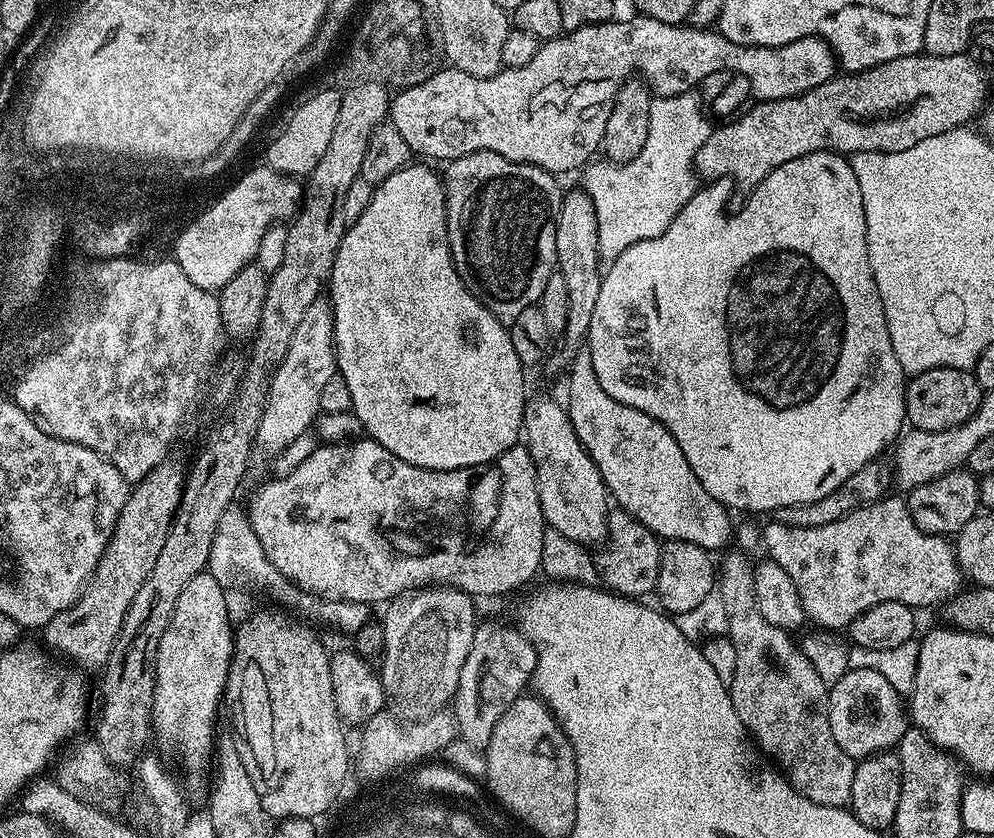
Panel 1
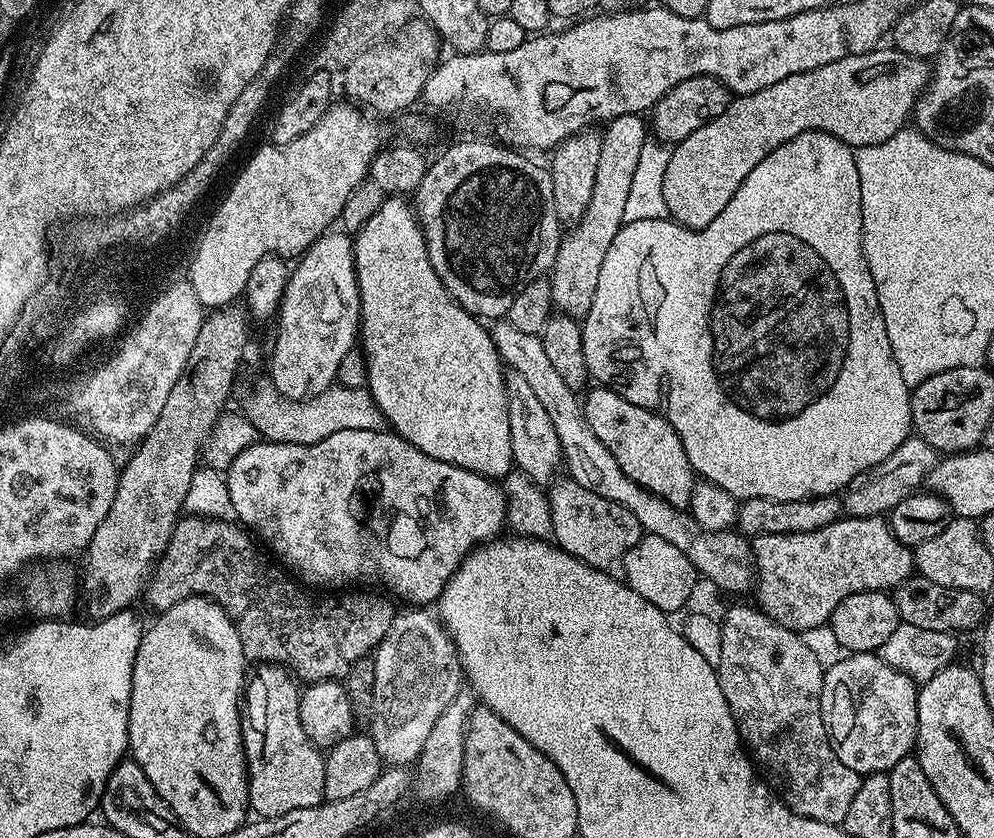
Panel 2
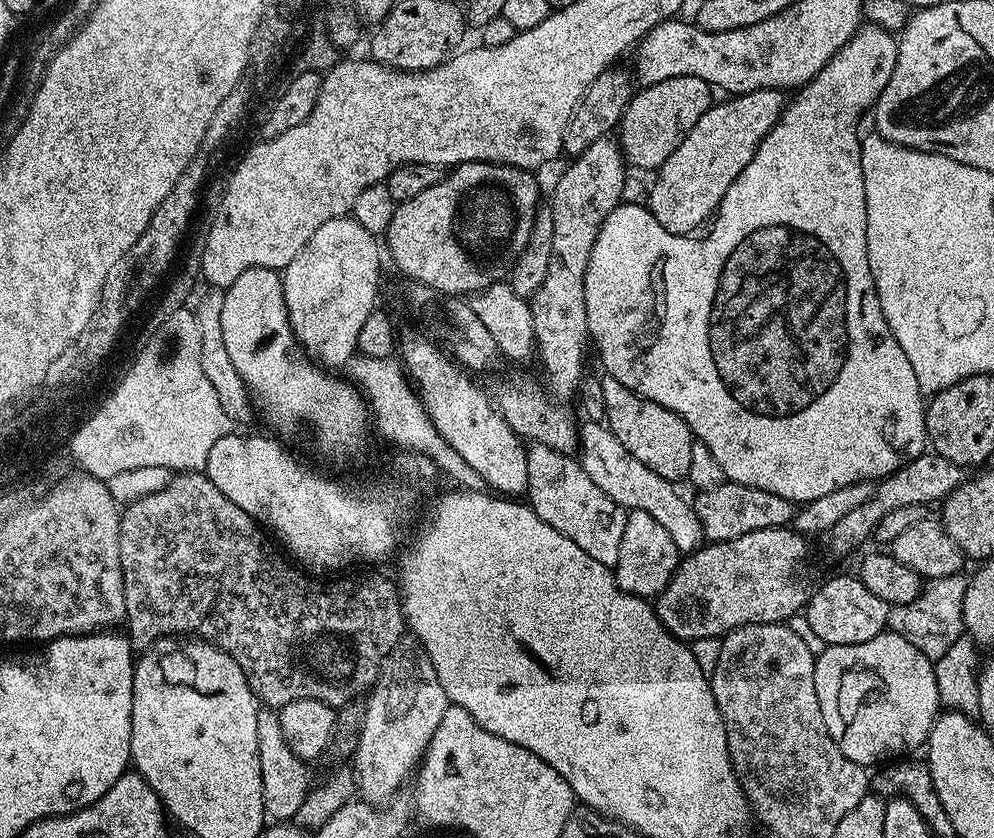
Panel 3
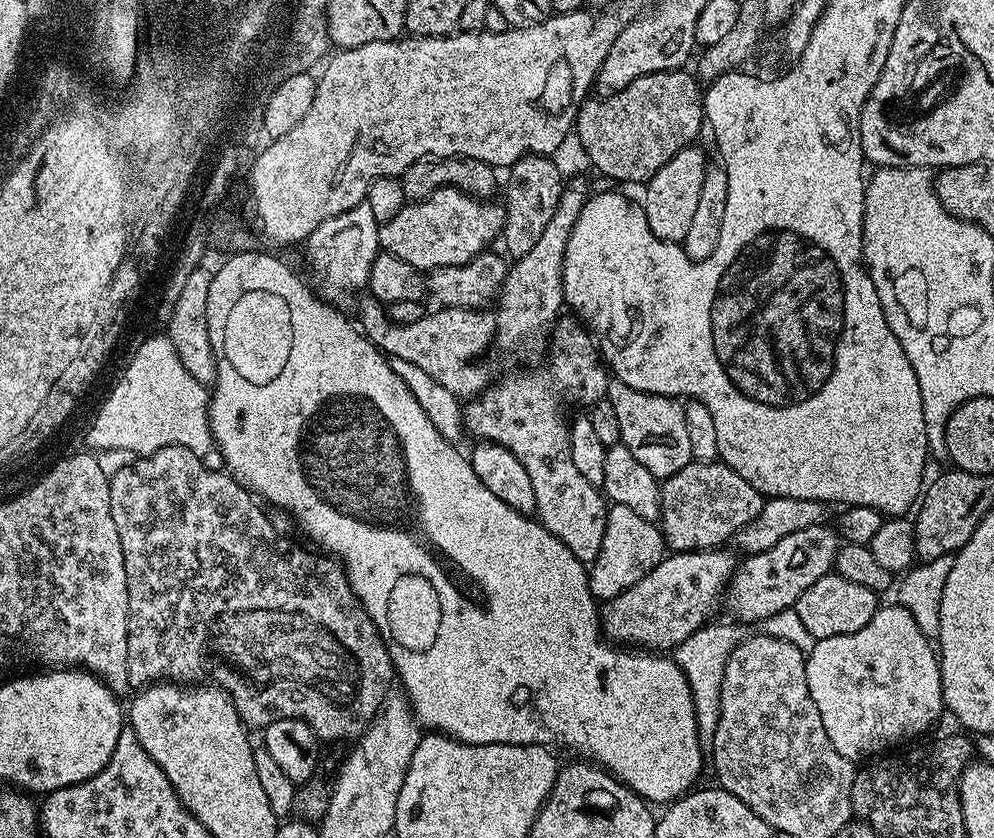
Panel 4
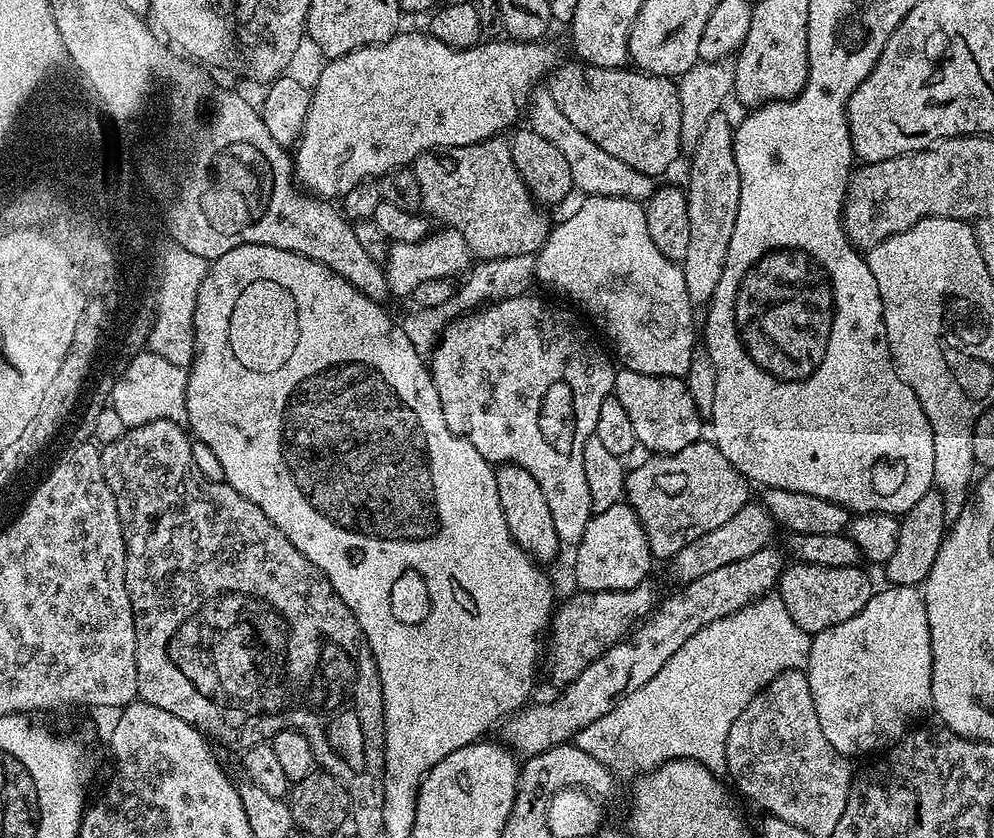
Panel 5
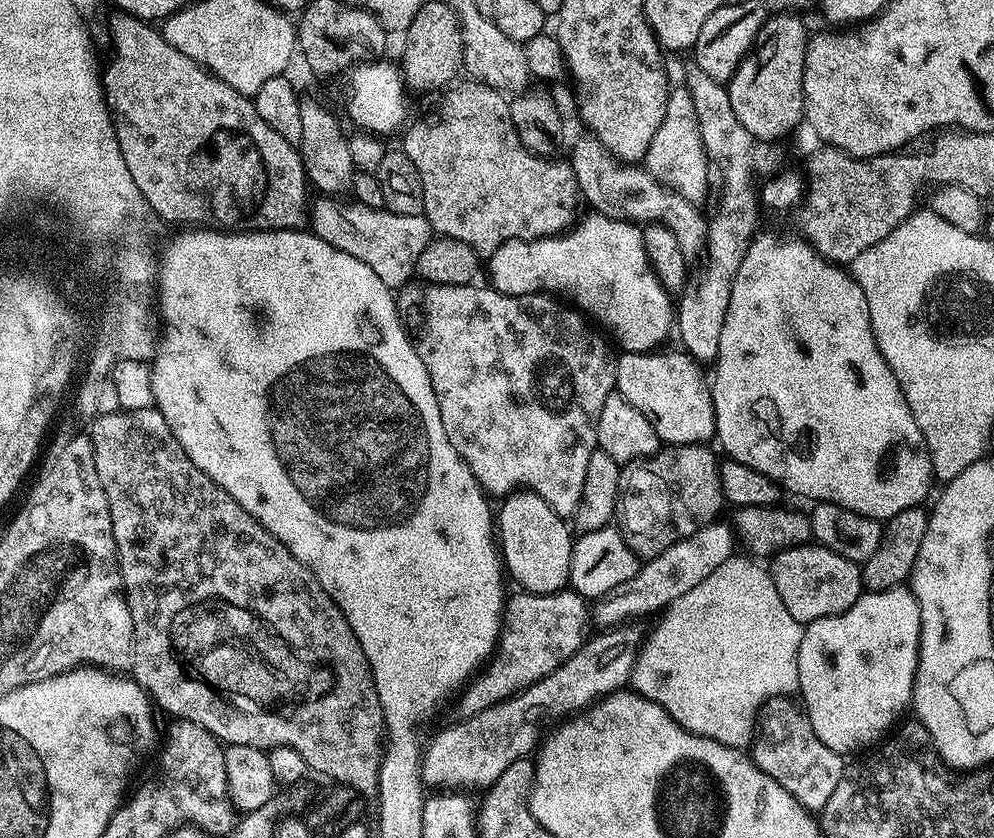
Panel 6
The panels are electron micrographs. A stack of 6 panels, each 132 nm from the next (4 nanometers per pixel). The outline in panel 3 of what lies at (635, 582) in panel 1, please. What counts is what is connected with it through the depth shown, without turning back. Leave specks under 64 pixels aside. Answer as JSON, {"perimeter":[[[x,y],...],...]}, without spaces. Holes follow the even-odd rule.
{"perimeter":[[[533,443],[531,447],[527,449],[527,503],[536,511],[538,518],[542,518],[542,522],[554,526],[554,530],[558,530],[558,534],[566,534],[566,538],[570,538],[570,542],[576,543],[581,550],[586,550],[586,554],[590,554],[590,558],[602,562],[607,568],[615,569],[618,562],[618,546],[622,546],[622,530],[626,530],[625,509],[621,508],[618,502],[614,502],[614,498],[602,494],[602,490],[598,490],[598,486],[594,486],[590,474],[586,474],[586,470],[582,470],[579,459],[558,450],[550,450],[550,446]]]}

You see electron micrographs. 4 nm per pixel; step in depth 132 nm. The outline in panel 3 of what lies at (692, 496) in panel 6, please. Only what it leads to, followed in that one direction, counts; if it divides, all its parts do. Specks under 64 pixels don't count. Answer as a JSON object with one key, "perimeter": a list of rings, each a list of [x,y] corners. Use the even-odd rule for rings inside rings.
{"perimeter":[[[725,482],[716,488],[705,488],[697,496],[700,497],[694,500],[696,516],[702,522],[705,537],[712,542],[738,538],[742,534],[750,534],[750,530],[782,528],[794,520],[792,501],[766,490]]]}

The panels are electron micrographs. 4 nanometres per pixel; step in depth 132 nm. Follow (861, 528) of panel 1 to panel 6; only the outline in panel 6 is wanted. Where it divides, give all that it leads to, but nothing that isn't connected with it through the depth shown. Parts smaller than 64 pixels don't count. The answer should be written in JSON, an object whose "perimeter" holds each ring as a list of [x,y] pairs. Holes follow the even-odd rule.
{"perimeter":[[[523,590],[517,591],[517,596],[507,601],[506,613],[505,613],[505,626],[502,630],[502,637],[500,639],[498,649],[496,650],[492,663],[487,667],[486,673],[488,674],[478,683],[471,685],[471,692],[464,698],[464,710],[462,710],[464,716],[473,716],[476,712],[486,710],[490,706],[495,704],[501,704],[504,700],[509,700],[512,696],[517,696],[520,692],[526,691],[534,682],[538,682],[542,678],[546,678],[546,674],[550,674],[554,670],[558,670],[558,666],[562,666],[562,662],[566,662],[577,652],[584,644],[584,641],[589,639],[590,631],[588,632],[588,620],[590,624],[590,604],[585,597],[577,594],[575,590],[565,590],[563,592],[555,592],[554,594],[538,594],[535,596],[533,592],[526,592]]]}

